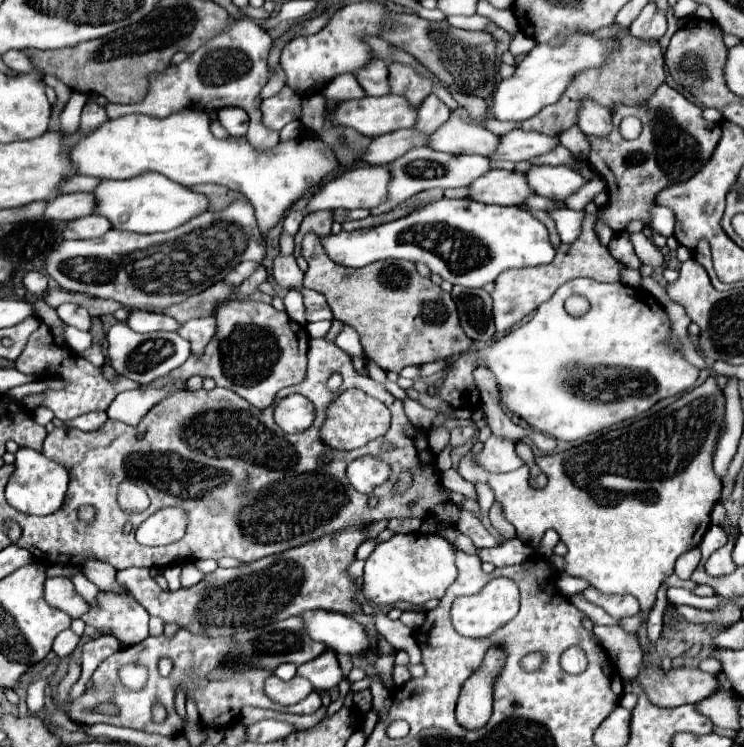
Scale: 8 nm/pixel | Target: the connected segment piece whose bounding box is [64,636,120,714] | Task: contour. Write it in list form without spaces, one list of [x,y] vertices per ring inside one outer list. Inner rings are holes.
[[[96,636],[92,640],[88,640],[84,646],[82,646],[82,676],[80,680],[72,686],[72,692],[70,692],[70,698],[64,706],[64,712],[68,714],[68,708],[70,708],[70,702],[80,696],[90,680],[90,676],[94,674],[94,670],[100,666],[100,662],[104,662],[110,654],[118,652],[120,650],[120,642],[114,638],[114,636]]]

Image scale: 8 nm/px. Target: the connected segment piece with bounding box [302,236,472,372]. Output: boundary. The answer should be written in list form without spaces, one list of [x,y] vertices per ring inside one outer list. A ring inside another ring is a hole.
[[[306,236],[302,242],[302,256],[308,262],[308,270],[304,274],[304,286],[316,290],[326,296],[326,302],[336,320],[352,326],[360,334],[360,342],[364,346],[366,358],[374,360],[382,370],[400,372],[404,366],[418,366],[424,362],[438,362],[444,358],[454,358],[466,352],[472,340],[464,334],[460,326],[458,312],[454,310],[454,300],[450,294],[442,292],[430,278],[424,278],[416,272],[416,266],[408,260],[382,260],[364,268],[346,268],[334,264],[320,240],[316,236]]]

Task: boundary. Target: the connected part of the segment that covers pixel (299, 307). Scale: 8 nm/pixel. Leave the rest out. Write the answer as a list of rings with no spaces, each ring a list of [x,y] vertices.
[[[290,290],[290,292],[284,296],[284,306],[286,306],[286,314],[288,314],[290,320],[294,320],[294,322],[298,322],[298,324],[306,324],[302,294],[298,294],[296,290]]]

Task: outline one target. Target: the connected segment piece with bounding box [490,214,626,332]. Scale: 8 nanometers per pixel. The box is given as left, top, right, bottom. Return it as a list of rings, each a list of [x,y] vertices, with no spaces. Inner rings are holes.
[[[586,214],[584,222],[582,222],[580,236],[570,244],[560,242],[560,246],[556,248],[556,258],[550,264],[506,270],[494,280],[494,290],[492,290],[490,296],[492,296],[492,302],[494,302],[492,314],[494,314],[496,332],[508,332],[524,316],[534,312],[542,302],[548,302],[562,284],[566,284],[574,278],[586,276],[586,278],[592,278],[592,280],[598,280],[598,282],[620,282],[620,274],[626,266],[622,262],[618,262],[608,252],[606,246],[600,244],[600,240],[594,232],[594,222],[596,222],[596,218],[592,214]]]

